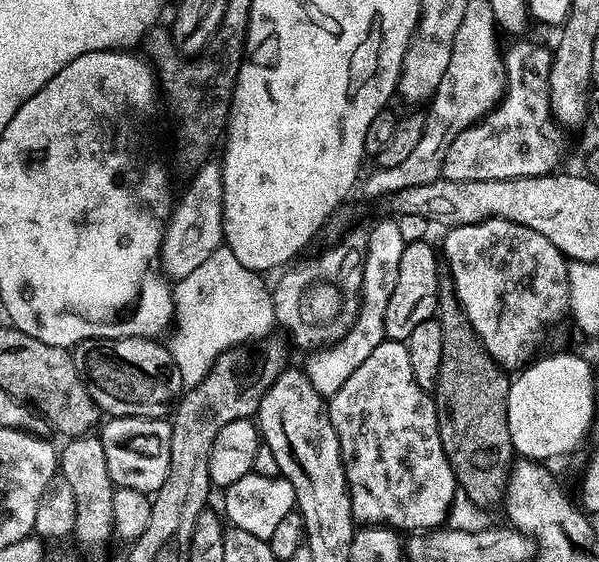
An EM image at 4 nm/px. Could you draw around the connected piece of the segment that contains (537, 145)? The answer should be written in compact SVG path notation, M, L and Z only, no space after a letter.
M515 40L511 47L506 47L503 54L503 71L507 73L507 85L503 87L503 98L497 103L495 109L491 110L484 118L480 118L478 122L474 122L469 128L465 128L457 136L457 140L453 140L453 144L449 144L449 152L445 152L445 160L443 161L442 177L449 180L513 180L514 178L524 178L525 176L541 176L542 174L550 174L560 169L559 161L563 158L563 153L567 150L567 142L563 139L565 134L564 127L556 122L551 115L551 104L549 102L549 72L551 71L552 51L547 50L539 42L519 42L523 40Z

